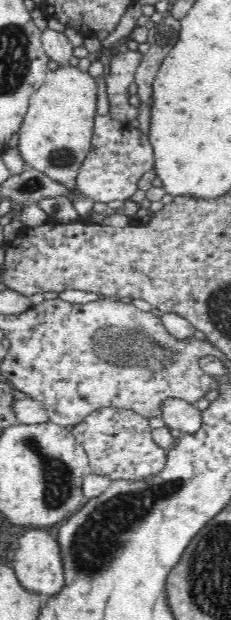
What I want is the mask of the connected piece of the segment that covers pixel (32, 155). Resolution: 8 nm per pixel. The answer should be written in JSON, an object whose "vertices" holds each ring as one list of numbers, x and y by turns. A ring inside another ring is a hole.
{"vertices":[[69,64,48,72,45,82,29,97,27,112,17,131,17,152,19,158,31,169,42,172,47,178,59,183,66,196,73,200,76,194,74,176,78,166,88,151,90,134,93,132,93,119,97,115,97,86,88,71,81,71]]}

